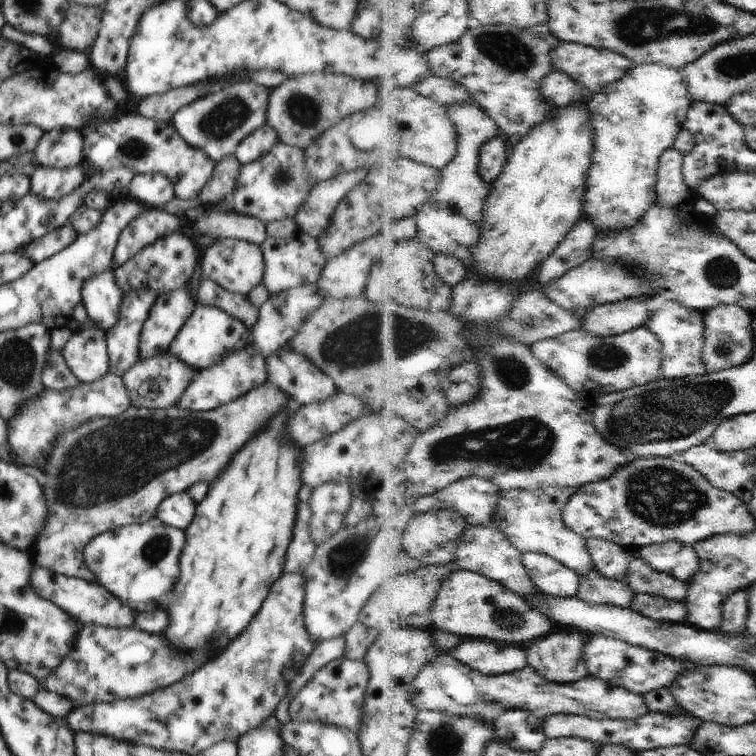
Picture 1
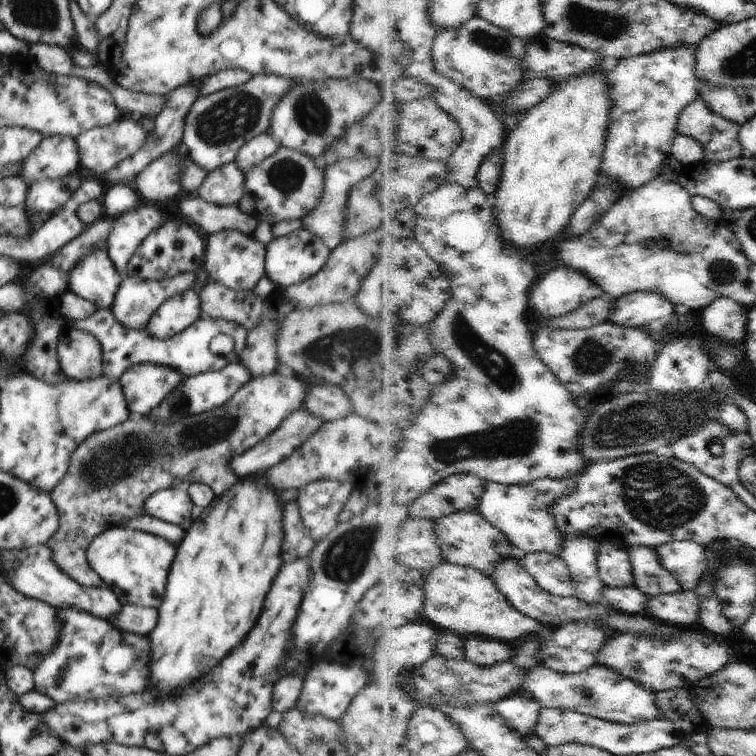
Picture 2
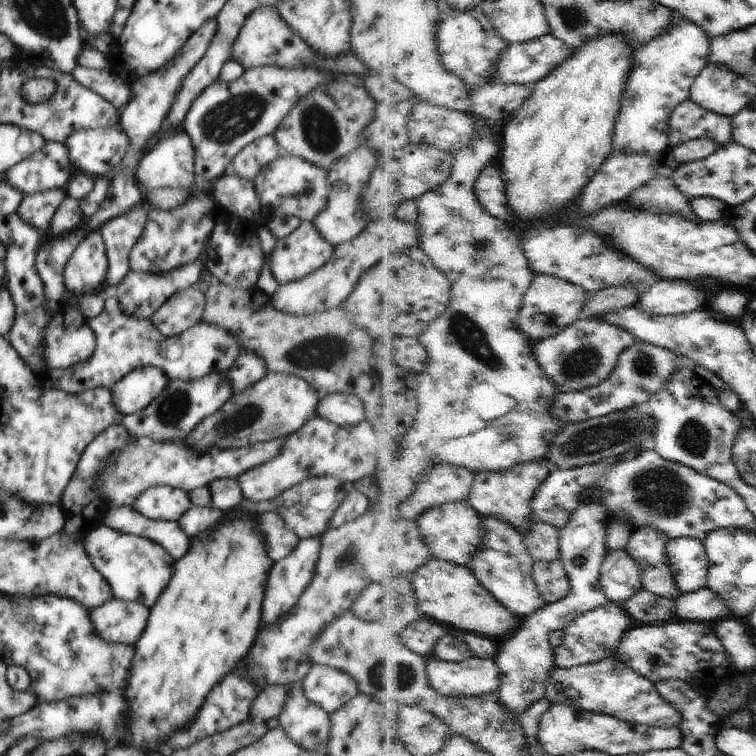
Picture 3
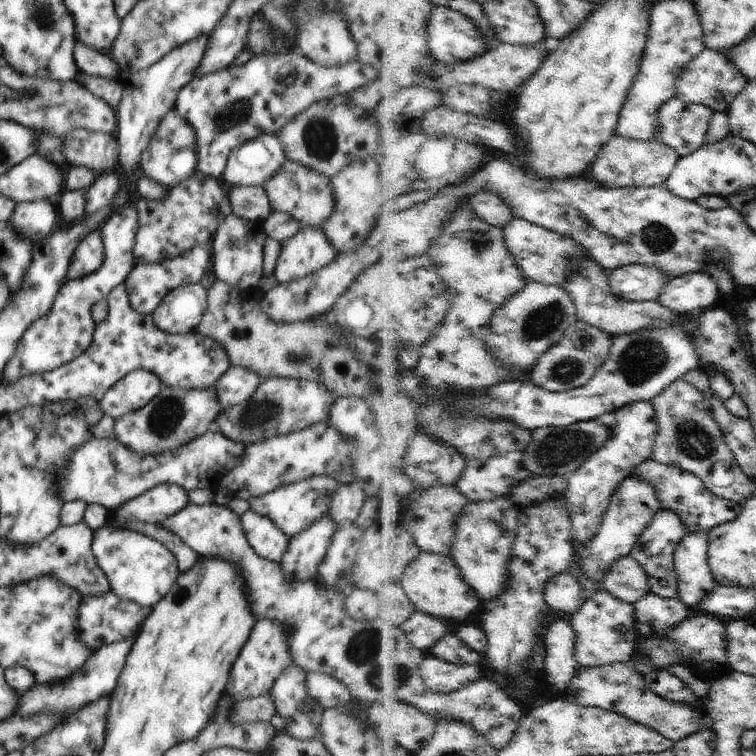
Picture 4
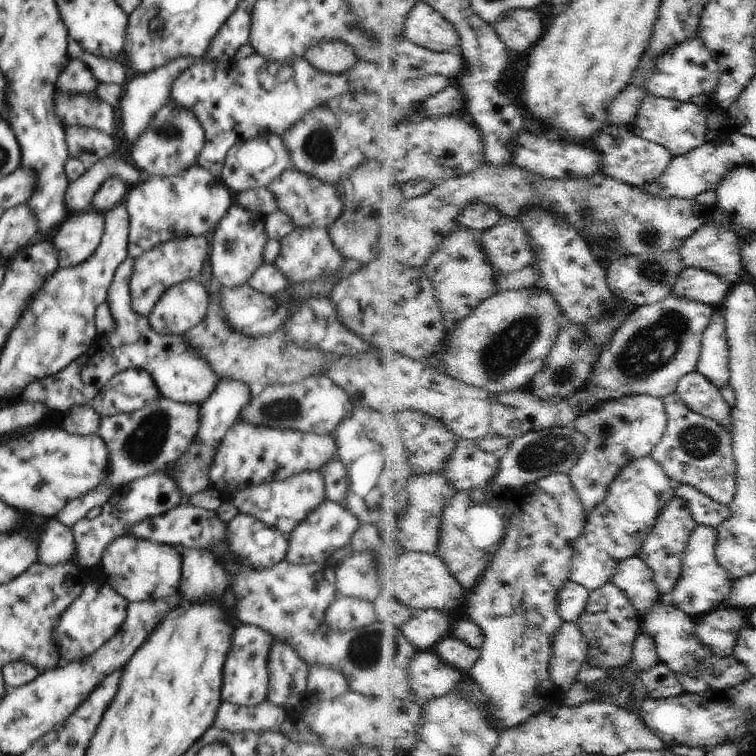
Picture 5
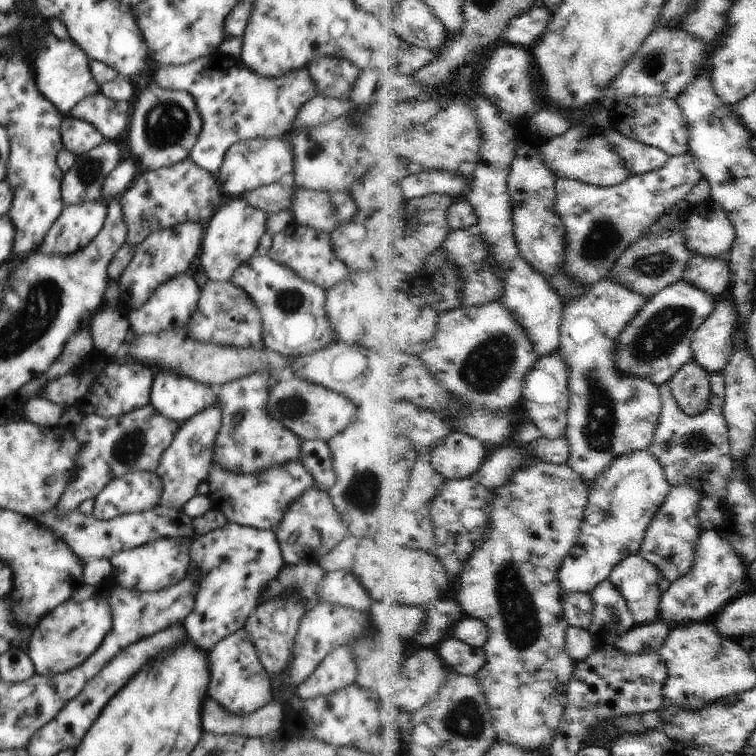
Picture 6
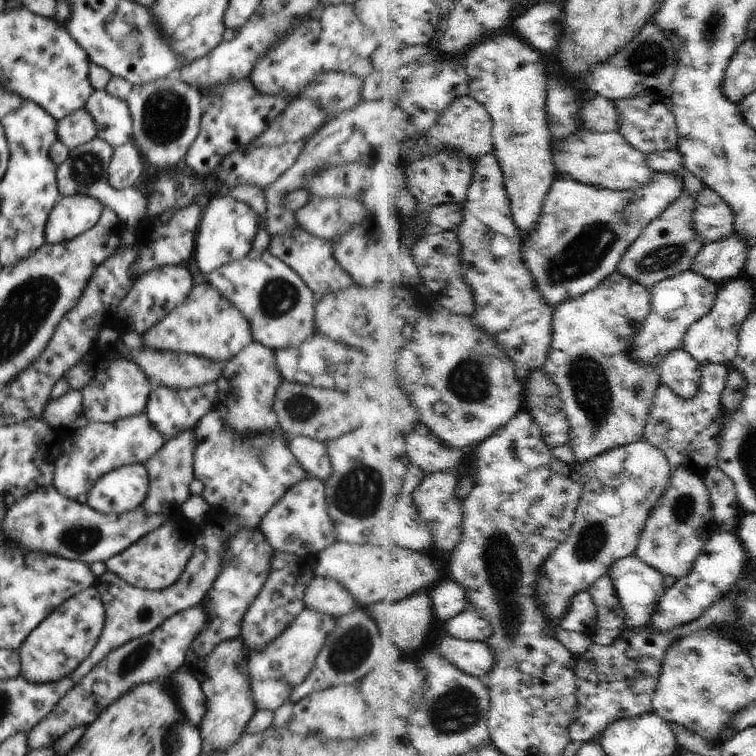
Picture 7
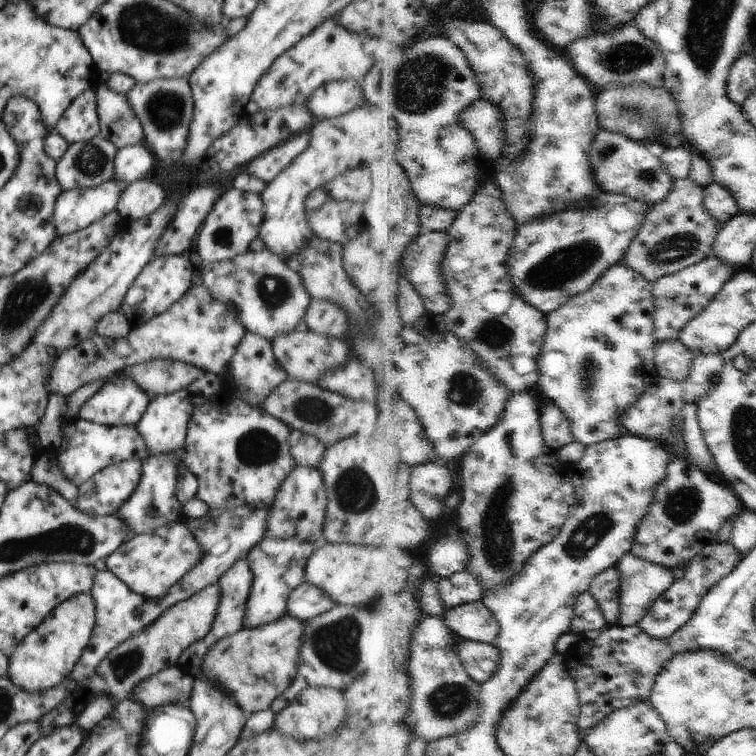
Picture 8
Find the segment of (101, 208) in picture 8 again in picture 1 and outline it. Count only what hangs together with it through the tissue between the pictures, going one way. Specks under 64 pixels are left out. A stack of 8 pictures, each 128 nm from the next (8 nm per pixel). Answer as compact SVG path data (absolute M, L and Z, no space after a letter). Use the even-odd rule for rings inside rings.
M114 271L100 272L82 284L82 301L89 318L96 327L107 333L120 316L124 293L114 278Z

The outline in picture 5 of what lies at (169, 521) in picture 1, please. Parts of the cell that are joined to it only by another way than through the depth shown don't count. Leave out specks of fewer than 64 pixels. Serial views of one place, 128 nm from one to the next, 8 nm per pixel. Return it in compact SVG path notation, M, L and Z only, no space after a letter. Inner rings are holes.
M156 473L137 478L132 482L120 486L110 495L110 498L101 506L102 512L92 520L85 520L76 523L72 528L72 534L76 545L74 561L77 566L92 569L99 566L100 558L104 552L104 548L110 544L115 538L126 535L128 530L132 530L132 526L144 522L146 518L154 518L154 516L162 516L168 510L176 508L183 502L185 497L178 490L176 482L172 480L166 473Z

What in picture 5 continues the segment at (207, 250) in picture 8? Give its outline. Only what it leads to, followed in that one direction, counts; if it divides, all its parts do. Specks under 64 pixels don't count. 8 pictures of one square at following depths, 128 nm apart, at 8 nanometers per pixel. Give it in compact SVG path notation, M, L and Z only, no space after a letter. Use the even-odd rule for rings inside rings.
M233 203L232 208L226 212L226 216L218 222L218 226L208 236L210 268L212 268L215 282L228 288L248 285L250 276L263 263L263 249L268 239L264 222L263 215L244 210L243 206Z

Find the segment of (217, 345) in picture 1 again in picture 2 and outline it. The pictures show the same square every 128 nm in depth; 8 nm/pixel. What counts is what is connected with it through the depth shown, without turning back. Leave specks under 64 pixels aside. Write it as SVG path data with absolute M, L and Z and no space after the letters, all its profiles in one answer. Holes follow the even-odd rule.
M96 309L94 314L90 314L84 320L65 320L65 327L88 331L100 341L103 376L110 378L110 380L119 379L124 374L124 370L128 370L136 364L144 364L144 362L170 366L170 368L178 370L184 378L196 376L201 372L222 370L222 367L225 367L229 362L240 358L247 340L247 330L240 324L204 314L194 324L190 324L186 330L175 334L168 340L152 338L145 328L140 330L124 328L122 323L114 318L111 309ZM218 334L228 334L234 340L234 348L228 356L214 355L210 352L210 342Z

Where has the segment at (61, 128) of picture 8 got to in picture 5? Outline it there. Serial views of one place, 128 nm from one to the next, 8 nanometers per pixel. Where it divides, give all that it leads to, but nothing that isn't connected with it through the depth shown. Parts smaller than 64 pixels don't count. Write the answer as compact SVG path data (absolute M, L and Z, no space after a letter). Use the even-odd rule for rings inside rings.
M85 126L65 127L65 140L70 158L77 158L86 168L114 152L114 140L108 134Z

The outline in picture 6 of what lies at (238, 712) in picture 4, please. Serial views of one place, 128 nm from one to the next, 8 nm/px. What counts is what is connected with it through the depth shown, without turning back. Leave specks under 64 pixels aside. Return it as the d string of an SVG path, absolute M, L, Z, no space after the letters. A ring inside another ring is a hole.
M202 700L202 730L210 734L263 737L283 729L283 705L274 700L248 716L224 712L214 700Z

